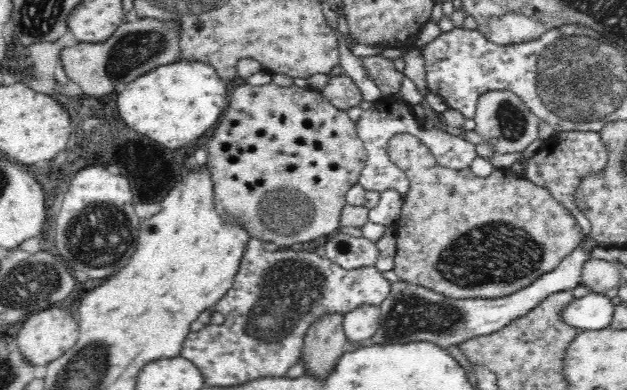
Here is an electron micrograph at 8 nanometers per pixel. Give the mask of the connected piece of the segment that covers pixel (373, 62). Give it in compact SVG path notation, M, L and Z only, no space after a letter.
M380 55L360 57L360 60L384 97L396 95L399 92L405 76L402 71L398 71L394 67L392 61L384 59Z

